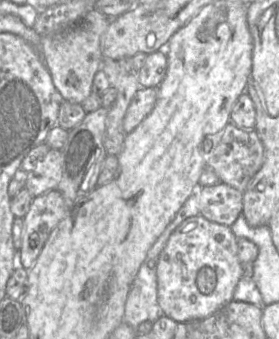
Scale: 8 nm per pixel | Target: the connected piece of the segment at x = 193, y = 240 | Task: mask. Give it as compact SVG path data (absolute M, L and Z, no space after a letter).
M200 214L185 219L170 235L157 263L157 299L163 314L176 322L205 318L231 300L238 281L243 276L238 258L237 237L230 226L211 222Z

